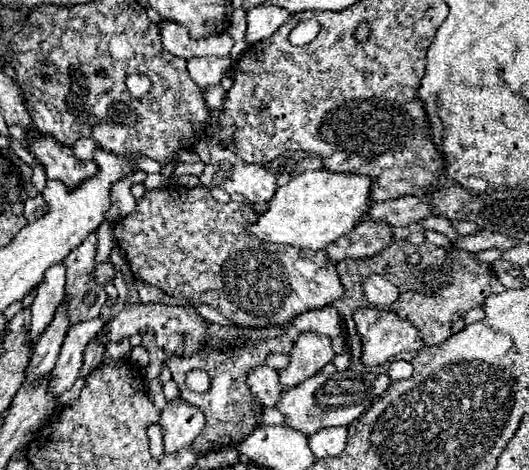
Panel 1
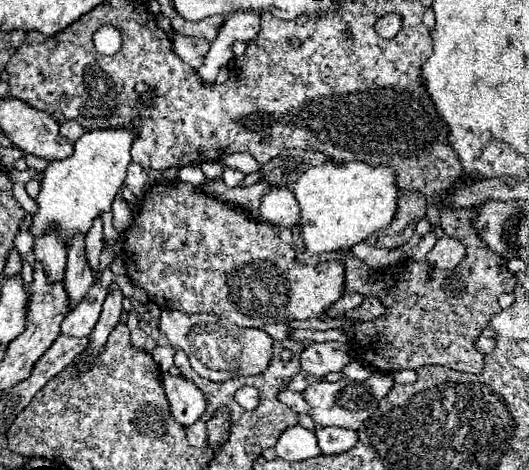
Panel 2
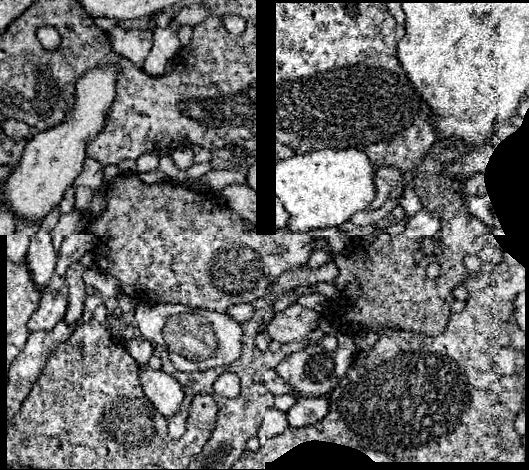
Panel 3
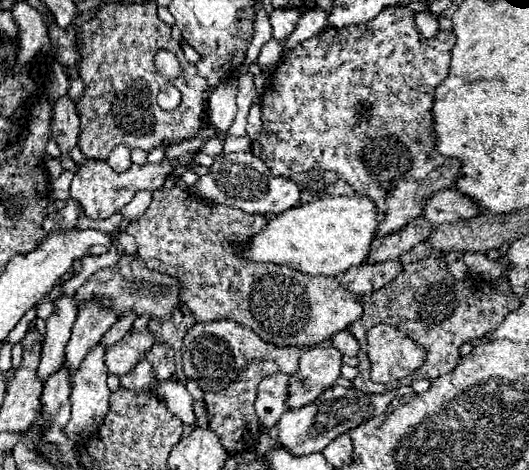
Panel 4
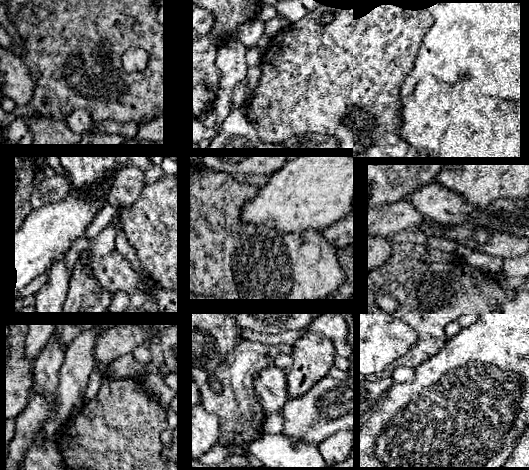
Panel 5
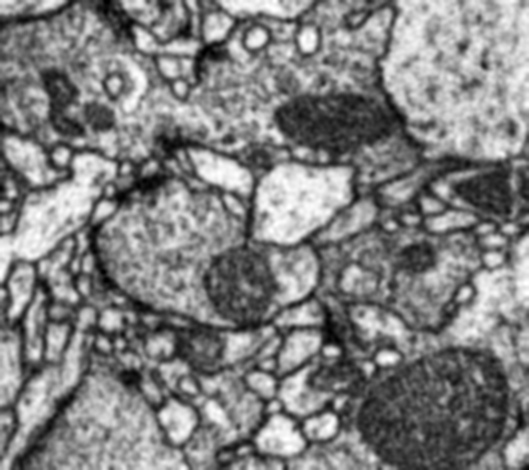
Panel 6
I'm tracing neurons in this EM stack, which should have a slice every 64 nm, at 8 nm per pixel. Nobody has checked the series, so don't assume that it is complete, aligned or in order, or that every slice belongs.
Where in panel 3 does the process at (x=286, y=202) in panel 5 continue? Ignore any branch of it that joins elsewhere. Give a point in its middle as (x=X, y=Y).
(x=322, y=189)

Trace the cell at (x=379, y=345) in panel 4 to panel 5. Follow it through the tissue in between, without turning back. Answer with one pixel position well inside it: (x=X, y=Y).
(x=377, y=340)

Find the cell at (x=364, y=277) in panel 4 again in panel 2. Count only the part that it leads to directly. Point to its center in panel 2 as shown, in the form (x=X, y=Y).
(x=412, y=207)

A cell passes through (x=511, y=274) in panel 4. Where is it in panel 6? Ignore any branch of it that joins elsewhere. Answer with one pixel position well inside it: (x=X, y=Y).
(x=513, y=230)

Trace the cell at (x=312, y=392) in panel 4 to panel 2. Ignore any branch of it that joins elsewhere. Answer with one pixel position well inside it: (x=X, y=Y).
(x=321, y=358)

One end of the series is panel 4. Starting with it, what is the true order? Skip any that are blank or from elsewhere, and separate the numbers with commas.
4, 5, 1, 6, 2, 3

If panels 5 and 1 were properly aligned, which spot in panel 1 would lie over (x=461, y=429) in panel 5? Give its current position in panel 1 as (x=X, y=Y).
(x=457, y=421)

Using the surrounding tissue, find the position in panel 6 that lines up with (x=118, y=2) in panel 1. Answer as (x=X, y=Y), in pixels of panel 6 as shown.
(x=89, y=6)

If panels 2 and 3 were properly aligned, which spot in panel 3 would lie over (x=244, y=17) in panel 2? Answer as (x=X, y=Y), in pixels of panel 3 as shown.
(x=186, y=6)

